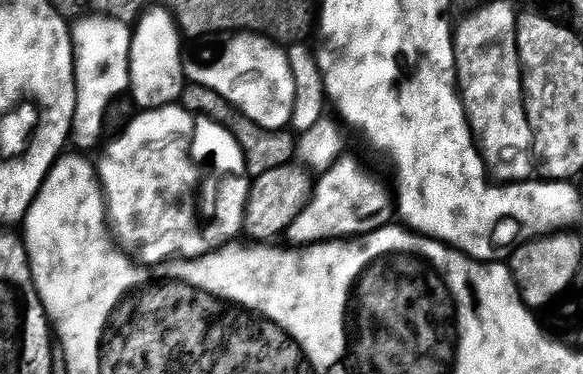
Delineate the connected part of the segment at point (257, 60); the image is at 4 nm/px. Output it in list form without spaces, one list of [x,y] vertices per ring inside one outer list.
[[[239,31],[212,65],[190,70],[190,80],[221,95],[233,108],[245,114],[262,129],[283,131],[292,124],[295,107],[295,85],[288,50],[272,38],[250,31]]]

